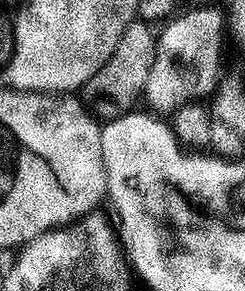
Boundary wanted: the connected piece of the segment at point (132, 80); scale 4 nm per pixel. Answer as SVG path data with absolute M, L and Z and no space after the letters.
M137 17L132 20L126 29L122 29L122 37L110 53L110 61L90 77L90 81L82 88L82 99L89 111L97 120L107 121L126 115L141 102L146 89L146 77L150 77L150 65L154 65L156 56L156 36L153 30L143 19Z

